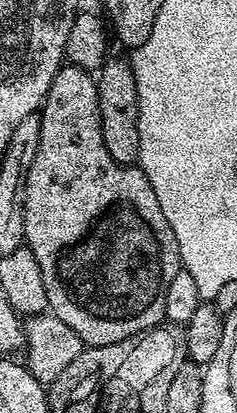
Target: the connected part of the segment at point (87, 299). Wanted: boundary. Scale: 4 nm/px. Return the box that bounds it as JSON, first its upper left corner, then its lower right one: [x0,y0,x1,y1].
[23,63,181,348]

